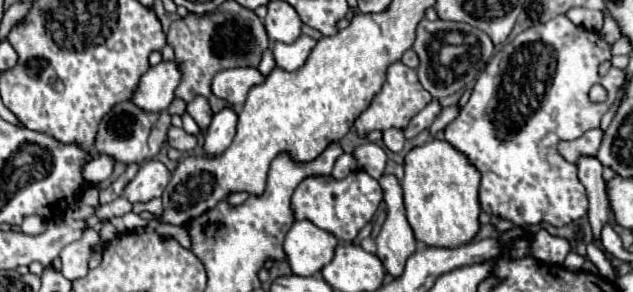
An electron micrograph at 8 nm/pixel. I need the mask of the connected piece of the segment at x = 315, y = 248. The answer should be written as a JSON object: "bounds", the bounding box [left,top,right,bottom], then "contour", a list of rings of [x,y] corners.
{"bounds":[284,222,338,276],"contour":[[[296,222],[284,240],[288,264],[298,276],[312,276],[334,258],[338,238],[312,222]]]}

